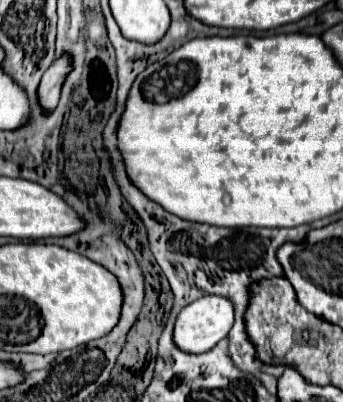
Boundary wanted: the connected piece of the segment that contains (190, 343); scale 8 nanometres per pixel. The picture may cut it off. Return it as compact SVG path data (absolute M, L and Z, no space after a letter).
M206 295L180 311L174 323L174 343L184 353L206 353L208 349L212 349L218 341L222 341L228 335L232 323L234 323L232 303L218 295Z

